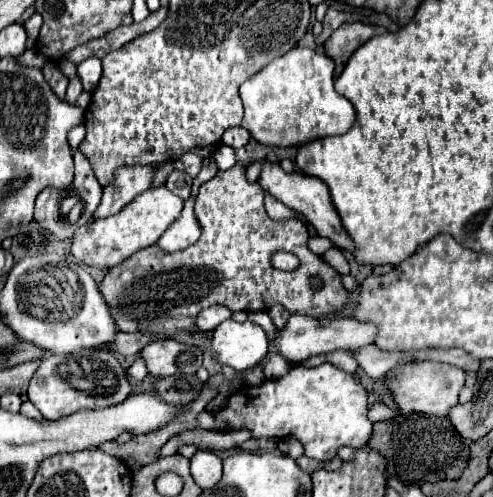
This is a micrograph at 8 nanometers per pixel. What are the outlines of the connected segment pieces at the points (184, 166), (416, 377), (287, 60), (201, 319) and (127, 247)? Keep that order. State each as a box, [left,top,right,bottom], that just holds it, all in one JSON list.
[[173,152,201,178],[391,362,465,416],[239,46,355,148],[197,306,231,332],[71,186,183,270]]

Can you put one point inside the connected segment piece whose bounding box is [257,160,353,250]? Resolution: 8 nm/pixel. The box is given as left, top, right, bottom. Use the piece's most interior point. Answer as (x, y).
(304, 194)

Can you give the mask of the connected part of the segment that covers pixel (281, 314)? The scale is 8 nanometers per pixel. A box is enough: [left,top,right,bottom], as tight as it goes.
[269,304,289,328]

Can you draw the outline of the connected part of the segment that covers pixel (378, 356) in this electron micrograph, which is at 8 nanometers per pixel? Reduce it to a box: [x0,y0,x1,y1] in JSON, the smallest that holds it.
[353,344,409,378]

